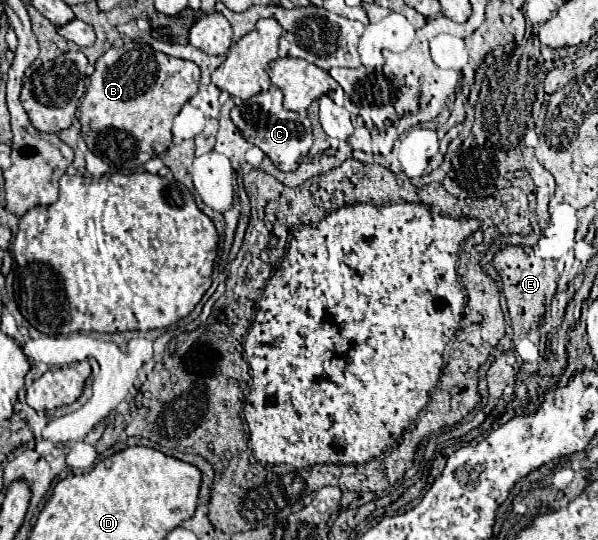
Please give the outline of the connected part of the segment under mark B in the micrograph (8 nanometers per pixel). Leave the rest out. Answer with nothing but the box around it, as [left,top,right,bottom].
[79,43,199,169]

